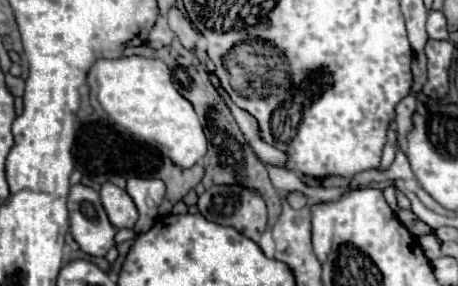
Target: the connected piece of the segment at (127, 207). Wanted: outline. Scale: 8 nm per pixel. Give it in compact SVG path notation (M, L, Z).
M104 182L100 188L100 200L108 214L108 220L114 228L132 228L138 220L136 206L126 190L114 186L112 182Z

